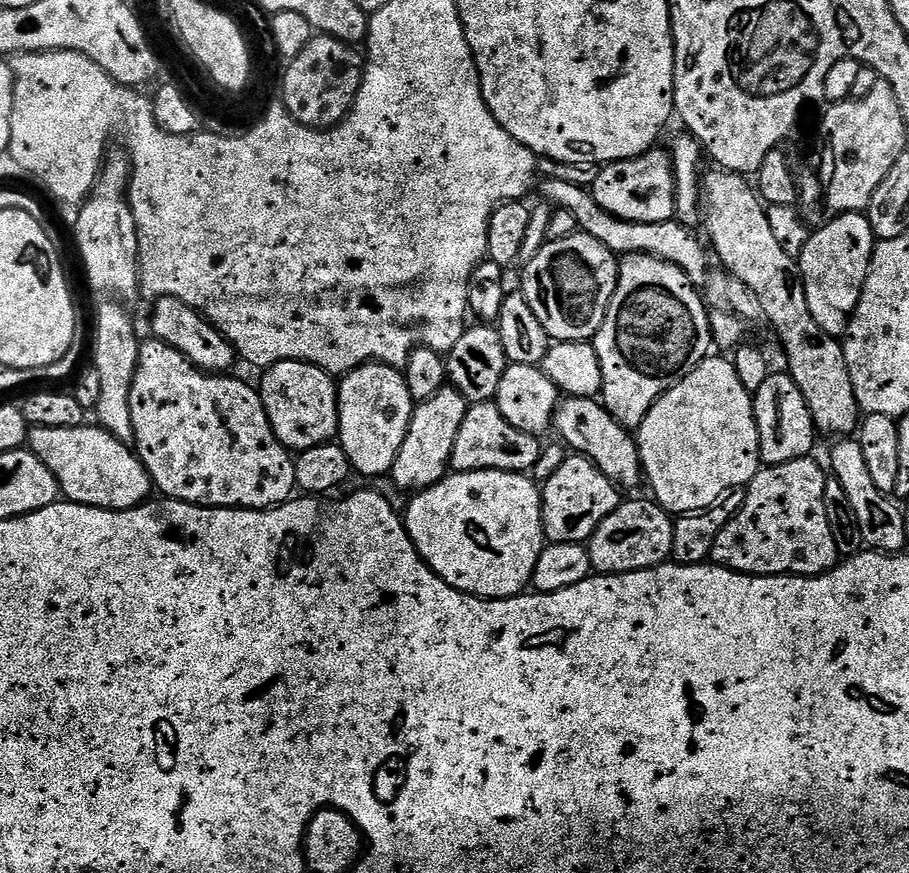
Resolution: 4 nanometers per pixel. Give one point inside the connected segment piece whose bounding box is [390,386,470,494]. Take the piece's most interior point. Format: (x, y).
(426, 456)

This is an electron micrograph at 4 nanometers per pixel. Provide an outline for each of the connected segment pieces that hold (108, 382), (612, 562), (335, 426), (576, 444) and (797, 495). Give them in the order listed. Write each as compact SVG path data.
M108 302L96 312L96 337L92 340L91 363L102 377L102 395L98 397L94 409L99 427L112 432L122 441L133 439L132 419L130 418L130 386L134 382L134 374L138 366L138 354L142 343L141 337L136 337L136 328L128 317L123 303Z
M625 499L594 530L594 534L586 542L590 562L593 569L601 576L641 572L647 568L656 568L660 564L672 560L674 546L673 517L657 504L655 499Z
M301 360L278 362L263 369L258 391L266 406L270 426L285 448L299 454L335 441L340 431L338 384L331 372Z
M569 396L561 399L556 406L554 432L557 432L571 451L578 456L593 460L598 470L609 474L632 472L638 468L638 453L635 435L623 428L613 416L604 409L603 403L596 398L578 398Z
M803 456L794 462L785 464L769 464L761 467L760 473L751 480L744 492L744 504L736 511L730 522L718 530L718 538L714 538L712 547L711 563L720 565L721 568L729 568L735 572L745 572L751 576L821 576L823 572L829 572L831 568L841 563L842 557L838 546L834 546L834 534L830 530L830 521L826 518L826 502L824 501L824 491L826 490L826 472L820 469L820 464L816 458Z

